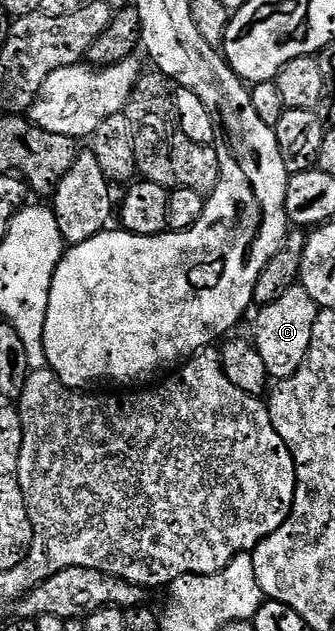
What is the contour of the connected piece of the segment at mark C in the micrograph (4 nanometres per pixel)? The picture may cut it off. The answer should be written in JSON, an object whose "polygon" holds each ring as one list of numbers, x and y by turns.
{"polygon":[[300,284,292,286,275,304,267,304,256,311,257,323,253,326,255,345,266,364,270,379,284,380,290,378,303,364,307,352,311,348,311,332,315,328,315,320,319,307]]}

